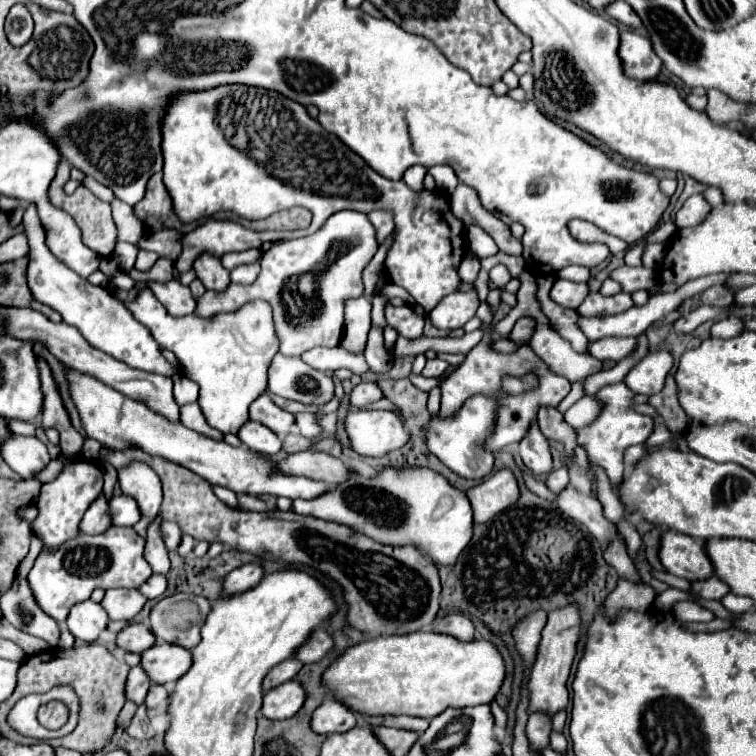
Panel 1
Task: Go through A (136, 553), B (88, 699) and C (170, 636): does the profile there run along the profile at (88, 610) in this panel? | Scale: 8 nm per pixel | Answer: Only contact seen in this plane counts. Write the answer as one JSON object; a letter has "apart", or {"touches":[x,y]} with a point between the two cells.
{"A":{"touches":[72,608]},"B":{"touches":[87,642]},"C":"apart"}

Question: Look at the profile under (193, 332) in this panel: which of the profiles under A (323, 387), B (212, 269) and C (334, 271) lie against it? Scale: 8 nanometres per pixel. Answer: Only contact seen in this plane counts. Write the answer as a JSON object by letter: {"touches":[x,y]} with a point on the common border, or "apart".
{"A":{"touches":[268,370]},"B":"apart","C":{"touches":[240,308]}}

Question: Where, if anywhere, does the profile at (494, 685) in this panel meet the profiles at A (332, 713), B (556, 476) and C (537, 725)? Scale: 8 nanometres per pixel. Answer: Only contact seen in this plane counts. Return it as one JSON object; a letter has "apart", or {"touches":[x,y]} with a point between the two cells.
{"A":{"touches":[343,702]},"B":"apart","C":"apart"}

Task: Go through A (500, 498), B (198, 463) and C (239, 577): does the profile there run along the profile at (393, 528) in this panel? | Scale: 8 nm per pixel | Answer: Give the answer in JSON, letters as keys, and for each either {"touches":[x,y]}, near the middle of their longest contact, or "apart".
{"A":{"touches":[470,507]},"B":{"touches":[314,498]},"C":"apart"}

